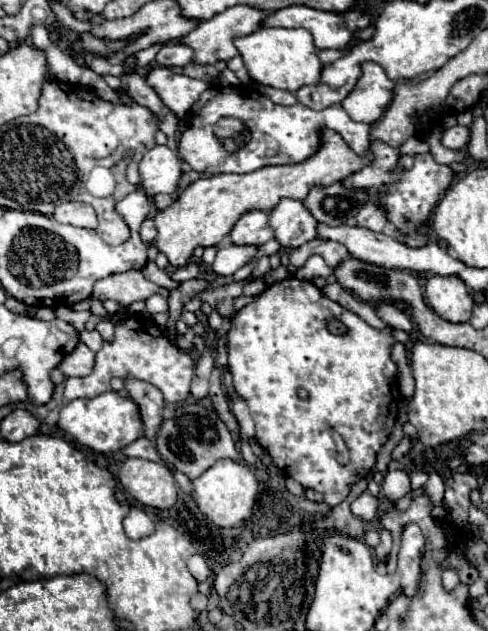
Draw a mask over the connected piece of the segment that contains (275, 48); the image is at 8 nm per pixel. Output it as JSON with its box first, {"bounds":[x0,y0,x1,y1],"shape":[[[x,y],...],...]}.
{"bounds":[234,27,322,93],"shape":[[[262,27],[256,33],[250,33],[246,37],[236,39],[234,45],[240,51],[240,55],[244,57],[244,63],[246,63],[250,77],[260,85],[286,89],[286,91],[294,93],[304,85],[314,85],[320,81],[322,63],[316,55],[312,35],[306,29]]]}

